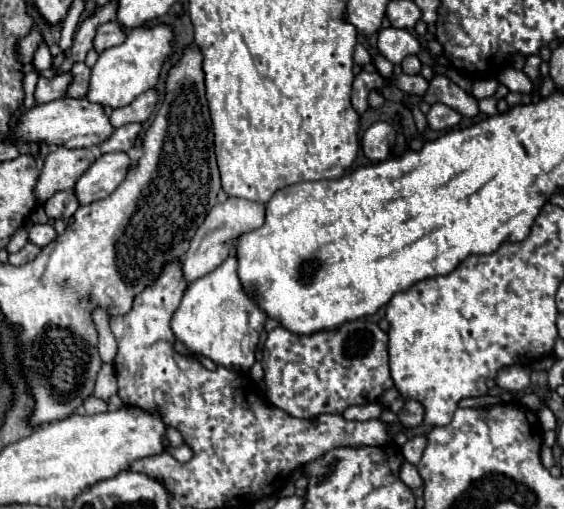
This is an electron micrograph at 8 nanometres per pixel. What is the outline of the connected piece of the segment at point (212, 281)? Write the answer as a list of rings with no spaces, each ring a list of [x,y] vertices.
[[[230,255],[214,271],[188,285],[182,303],[172,317],[172,331],[190,353],[206,355],[232,371],[248,371],[254,365],[254,349],[266,319],[266,311],[242,291],[242,283],[238,283],[238,259]]]

